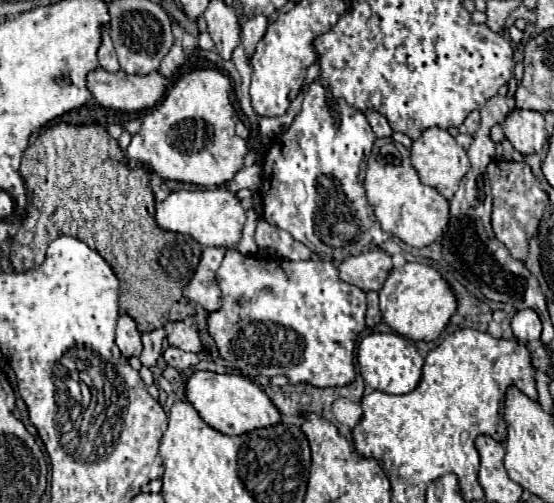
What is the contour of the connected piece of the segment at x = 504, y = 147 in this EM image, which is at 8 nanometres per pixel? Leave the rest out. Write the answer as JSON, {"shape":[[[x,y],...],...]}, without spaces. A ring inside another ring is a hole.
{"shape":[[[503,140],[497,144],[497,154],[495,154],[497,160],[509,160],[509,162],[523,162],[523,154],[519,154],[509,140]]]}

